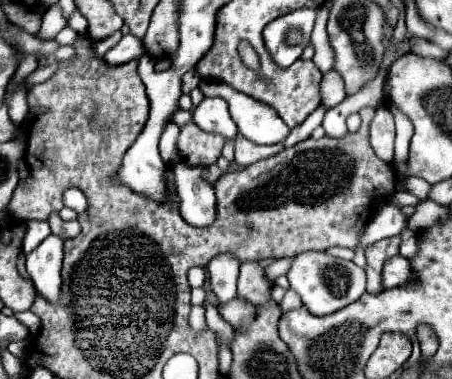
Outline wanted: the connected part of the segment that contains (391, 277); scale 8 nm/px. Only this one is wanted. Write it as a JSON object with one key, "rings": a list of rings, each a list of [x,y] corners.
{"rings":[[[394,255],[386,259],[384,269],[382,269],[382,287],[390,289],[390,287],[406,285],[408,281],[412,281],[412,269],[408,261],[402,255]]]}

